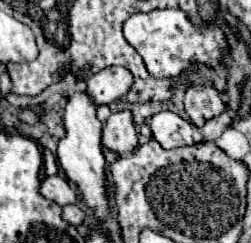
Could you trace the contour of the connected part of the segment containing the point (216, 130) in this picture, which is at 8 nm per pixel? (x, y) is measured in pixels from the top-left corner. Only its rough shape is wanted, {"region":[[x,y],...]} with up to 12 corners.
{"region":[[227,112],[207,120],[199,128],[205,142],[213,142],[221,136],[229,124]]}

